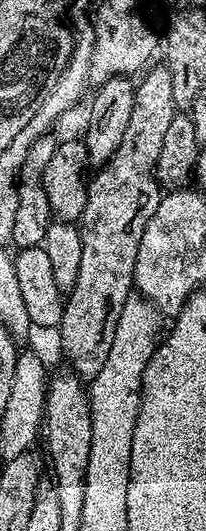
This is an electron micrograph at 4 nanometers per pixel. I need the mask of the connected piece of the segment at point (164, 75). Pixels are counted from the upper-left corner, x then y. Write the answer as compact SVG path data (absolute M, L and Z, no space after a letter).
M160 64L146 68L140 78L142 81L136 82L133 90L135 107L131 107L127 131L115 155L96 170L97 178L88 182L87 207L83 207L79 222L83 256L79 259L75 287L68 290L65 297L65 310L59 326L61 349L69 360L68 368L86 383L99 375L107 354L111 352L123 303L127 303L135 289L133 276L139 239L143 239L147 219L155 215L155 207L159 207L163 196L155 173L156 160L167 127L172 117L179 113L179 106L175 103L175 90L171 88L168 64Z

